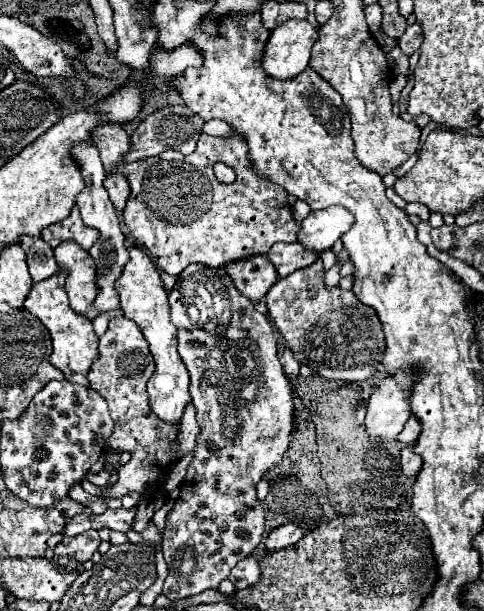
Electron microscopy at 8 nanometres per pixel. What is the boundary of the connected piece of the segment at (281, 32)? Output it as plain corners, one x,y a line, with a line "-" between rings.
290,19
278,25
262,53
262,69
276,79
292,79
308,67
310,47
318,39
318,29
308,21

